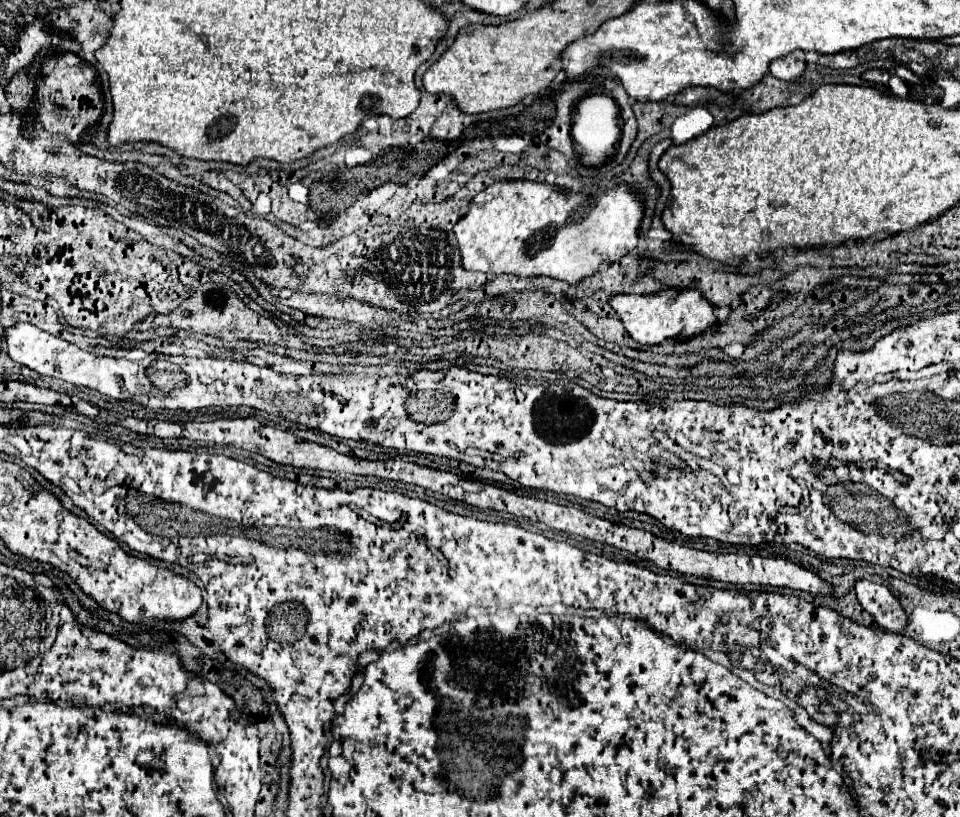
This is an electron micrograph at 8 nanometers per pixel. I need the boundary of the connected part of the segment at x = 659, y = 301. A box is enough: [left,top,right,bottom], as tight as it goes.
[609,288,717,344]

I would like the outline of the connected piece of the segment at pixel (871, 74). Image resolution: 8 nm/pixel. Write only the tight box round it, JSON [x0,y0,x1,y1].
[861,68,891,87]

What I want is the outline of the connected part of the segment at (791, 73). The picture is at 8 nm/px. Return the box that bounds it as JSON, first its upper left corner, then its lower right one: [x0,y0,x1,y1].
[769,52,805,80]

